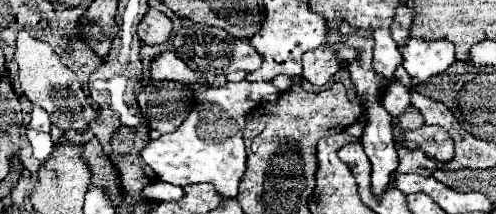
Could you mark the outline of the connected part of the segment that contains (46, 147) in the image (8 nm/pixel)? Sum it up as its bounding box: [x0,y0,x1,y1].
[26,129,54,163]

